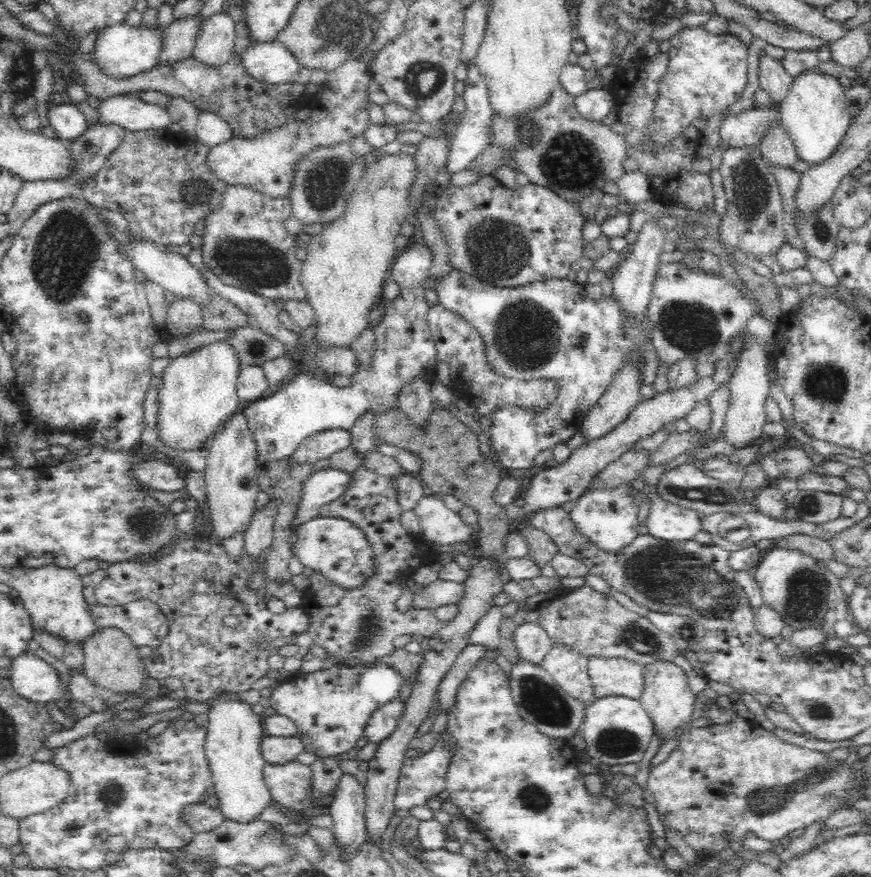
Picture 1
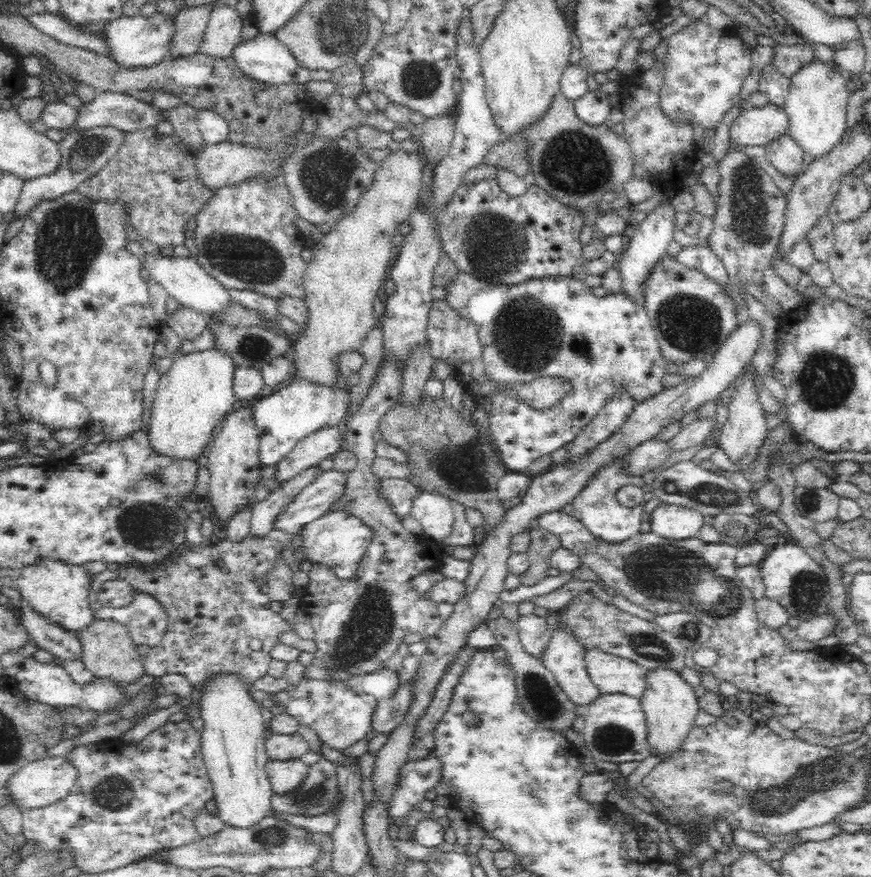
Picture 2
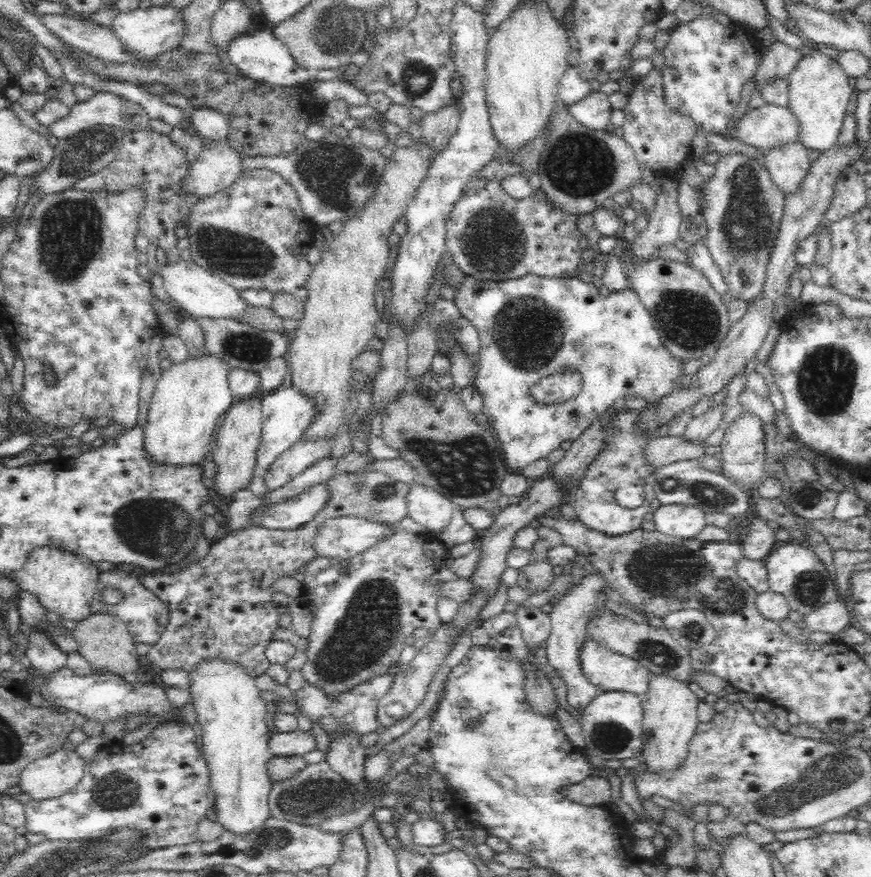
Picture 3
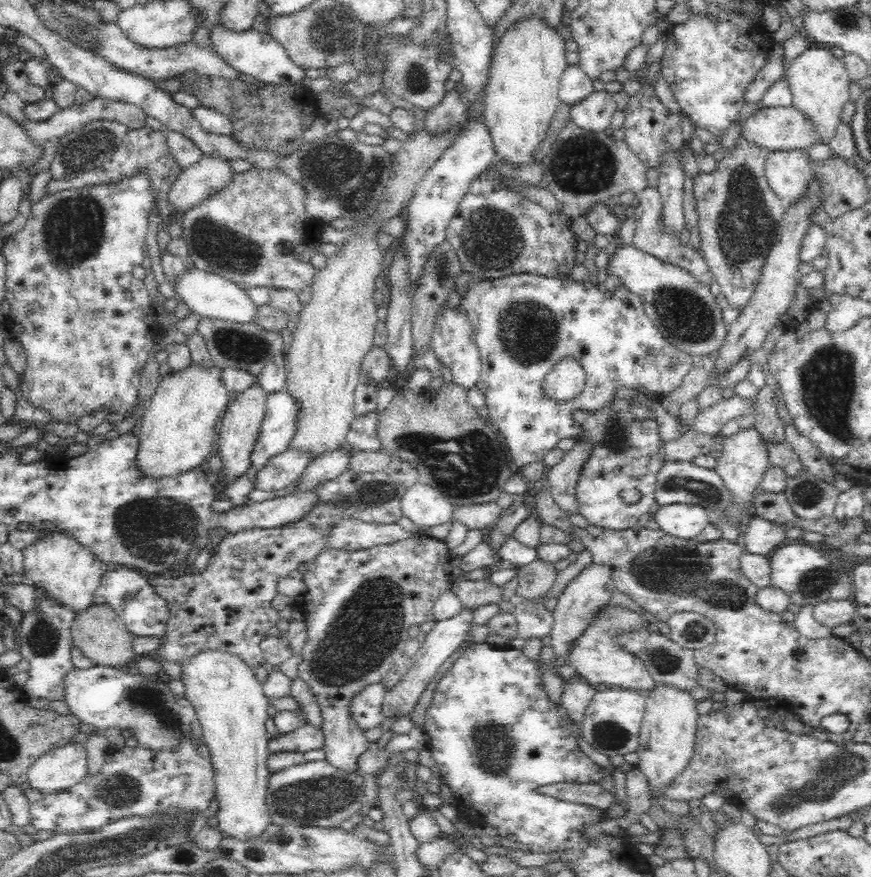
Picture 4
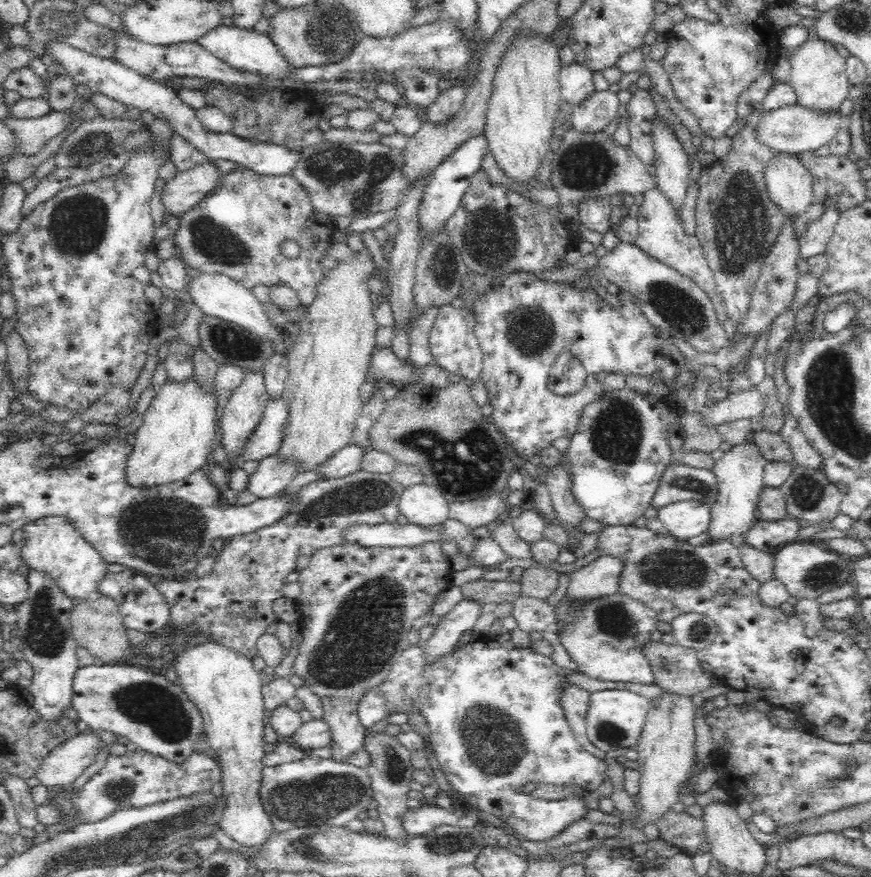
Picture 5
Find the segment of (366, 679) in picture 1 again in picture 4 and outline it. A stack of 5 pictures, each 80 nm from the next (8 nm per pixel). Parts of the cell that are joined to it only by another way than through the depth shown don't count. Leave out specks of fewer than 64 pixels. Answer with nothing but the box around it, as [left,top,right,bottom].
[351,683,386,731]

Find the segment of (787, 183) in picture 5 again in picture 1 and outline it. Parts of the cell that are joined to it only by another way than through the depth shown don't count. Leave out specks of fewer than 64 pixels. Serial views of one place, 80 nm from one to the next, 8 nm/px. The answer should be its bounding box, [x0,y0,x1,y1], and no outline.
[758,123,800,168]

